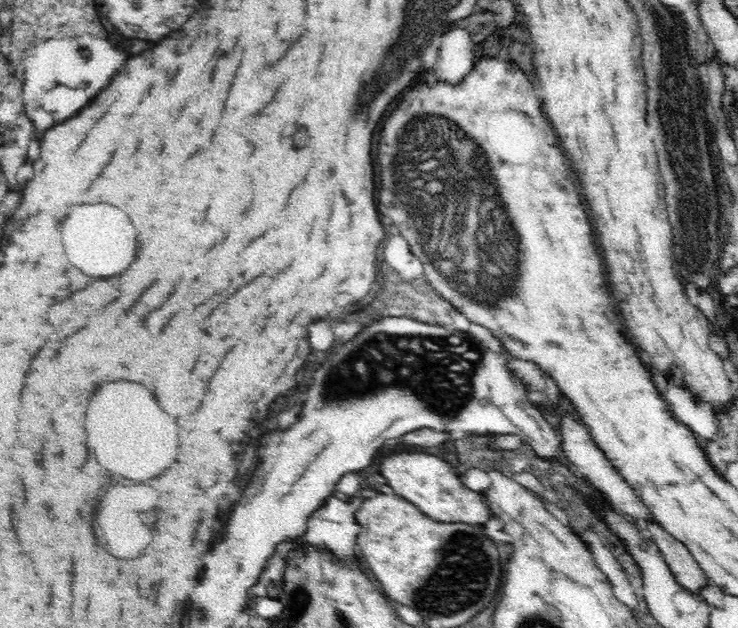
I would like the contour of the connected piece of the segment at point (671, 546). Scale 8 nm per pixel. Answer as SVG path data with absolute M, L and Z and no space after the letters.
M653 520L647 521L650 538L658 545L661 554L680 587L690 592L698 593L709 583L706 573L703 572L697 560L690 556L690 552L684 548L678 539L668 534L660 525Z

